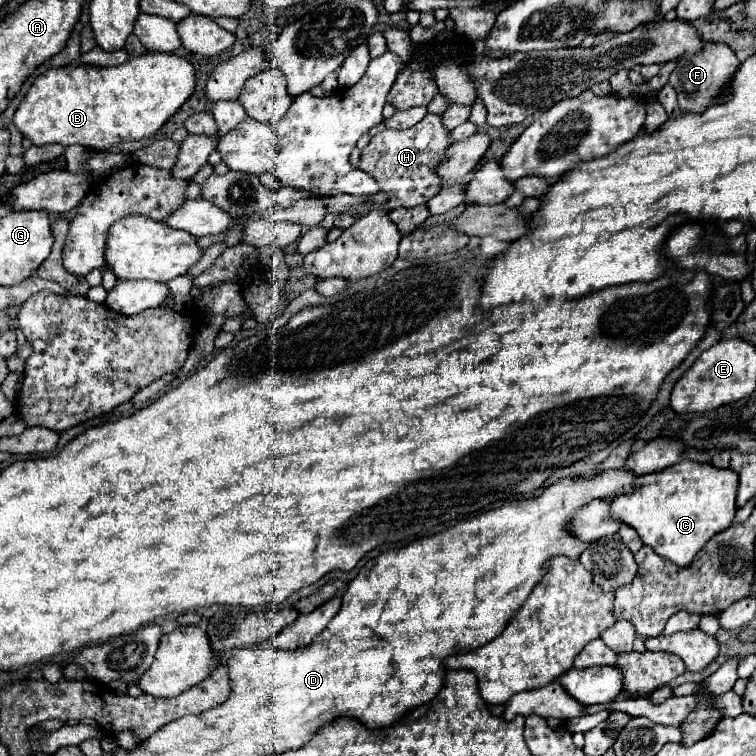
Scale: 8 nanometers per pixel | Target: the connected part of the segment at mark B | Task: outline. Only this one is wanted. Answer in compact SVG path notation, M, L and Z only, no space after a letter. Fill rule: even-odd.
M142 54L110 68L68 64L62 68L50 68L32 82L14 114L14 124L36 146L58 142L64 146L80 144L90 150L110 150L120 142L140 140L144 136L156 134L160 126L188 100L188 96L194 92L194 86L196 76L192 64L176 54Z

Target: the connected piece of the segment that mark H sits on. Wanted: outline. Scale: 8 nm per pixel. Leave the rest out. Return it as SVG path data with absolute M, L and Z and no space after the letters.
M426 114L416 126L408 130L384 130L372 136L370 144L362 150L362 158L358 168L370 174L388 194L388 210L392 208L412 208L418 204L426 204L432 196L436 196L442 188L442 180L438 176L438 166L444 160L444 150L452 144L452 136L448 128L444 128L442 118L436 114Z

